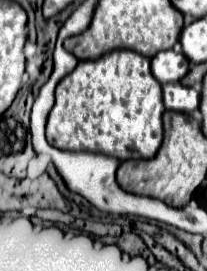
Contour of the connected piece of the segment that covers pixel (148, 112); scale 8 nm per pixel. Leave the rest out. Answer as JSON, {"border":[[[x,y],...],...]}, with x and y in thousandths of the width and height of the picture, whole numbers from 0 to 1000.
{"border":[[[560,181],[454,225],[386,225],[271,321],[271,380],[232,424],[222,513],[271,550],[435,557],[609,587],[734,587],[783,528],[783,321],[725,269],[725,218],[609,181]]]}

